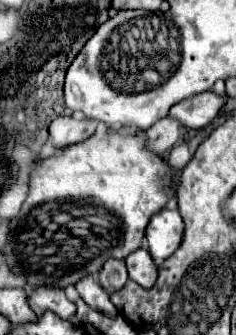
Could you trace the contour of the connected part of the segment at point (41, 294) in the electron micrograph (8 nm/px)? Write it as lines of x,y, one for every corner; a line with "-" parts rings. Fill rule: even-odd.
36,287
28,297
28,305
36,315
54,311
62,319
72,319
76,313
76,305
64,295
64,289
60,287

